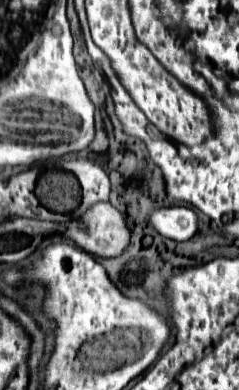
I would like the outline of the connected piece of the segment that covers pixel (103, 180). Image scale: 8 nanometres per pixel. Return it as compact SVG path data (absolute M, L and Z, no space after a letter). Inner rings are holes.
M66 156L58 160L58 166L62 170L74 170L74 176L80 180L80 186L82 186L82 204L72 214L72 218L80 218L90 206L108 200L110 180L108 180L108 174L98 164L76 156Z

